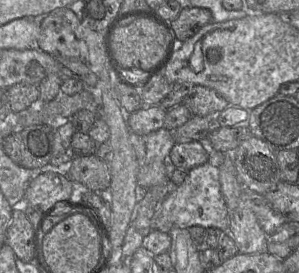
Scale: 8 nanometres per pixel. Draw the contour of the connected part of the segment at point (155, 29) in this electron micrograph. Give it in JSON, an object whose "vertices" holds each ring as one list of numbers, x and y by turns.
{"vertices":[[147,18,122,20,110,37,110,49,121,68,149,70,166,55,169,35,164,27]]}

